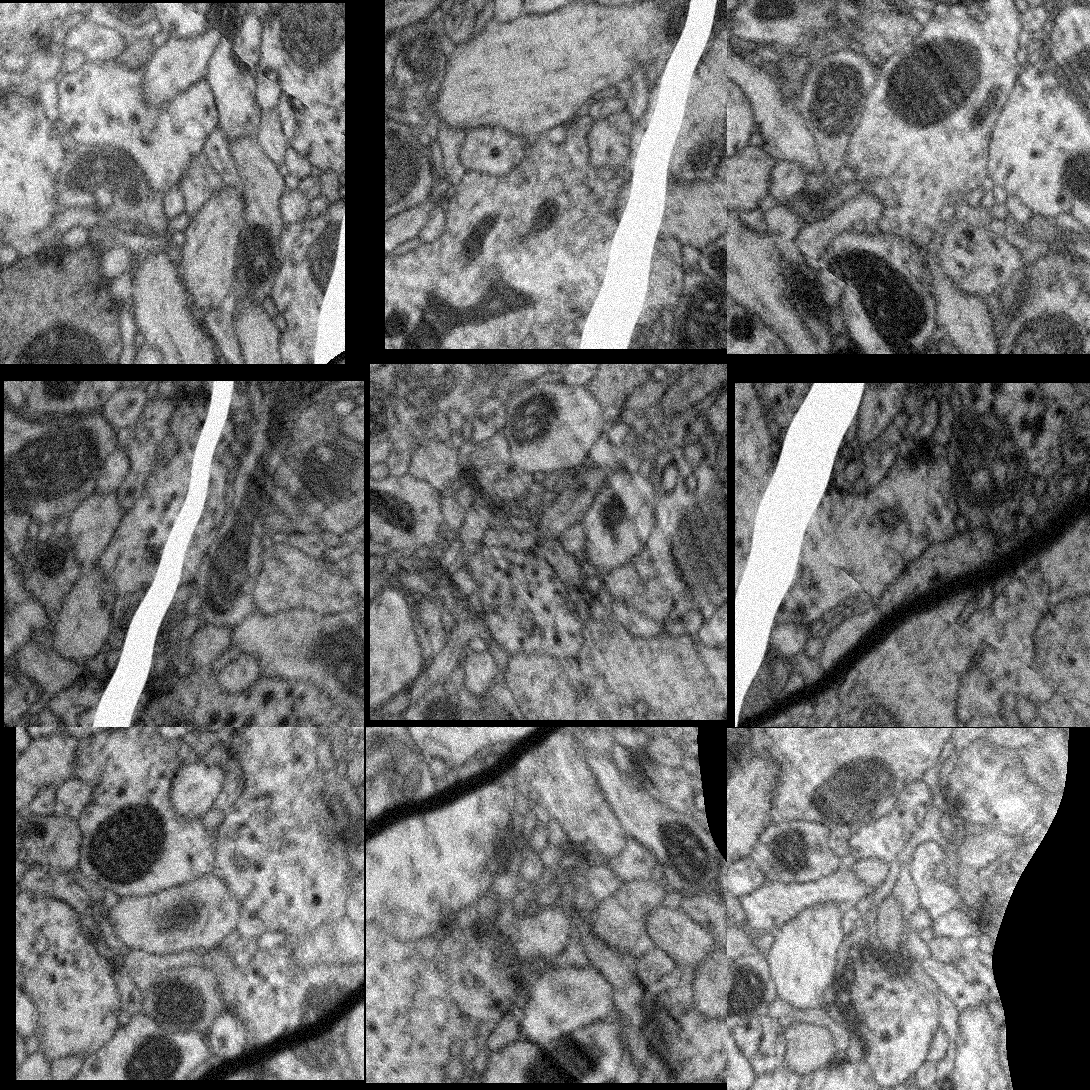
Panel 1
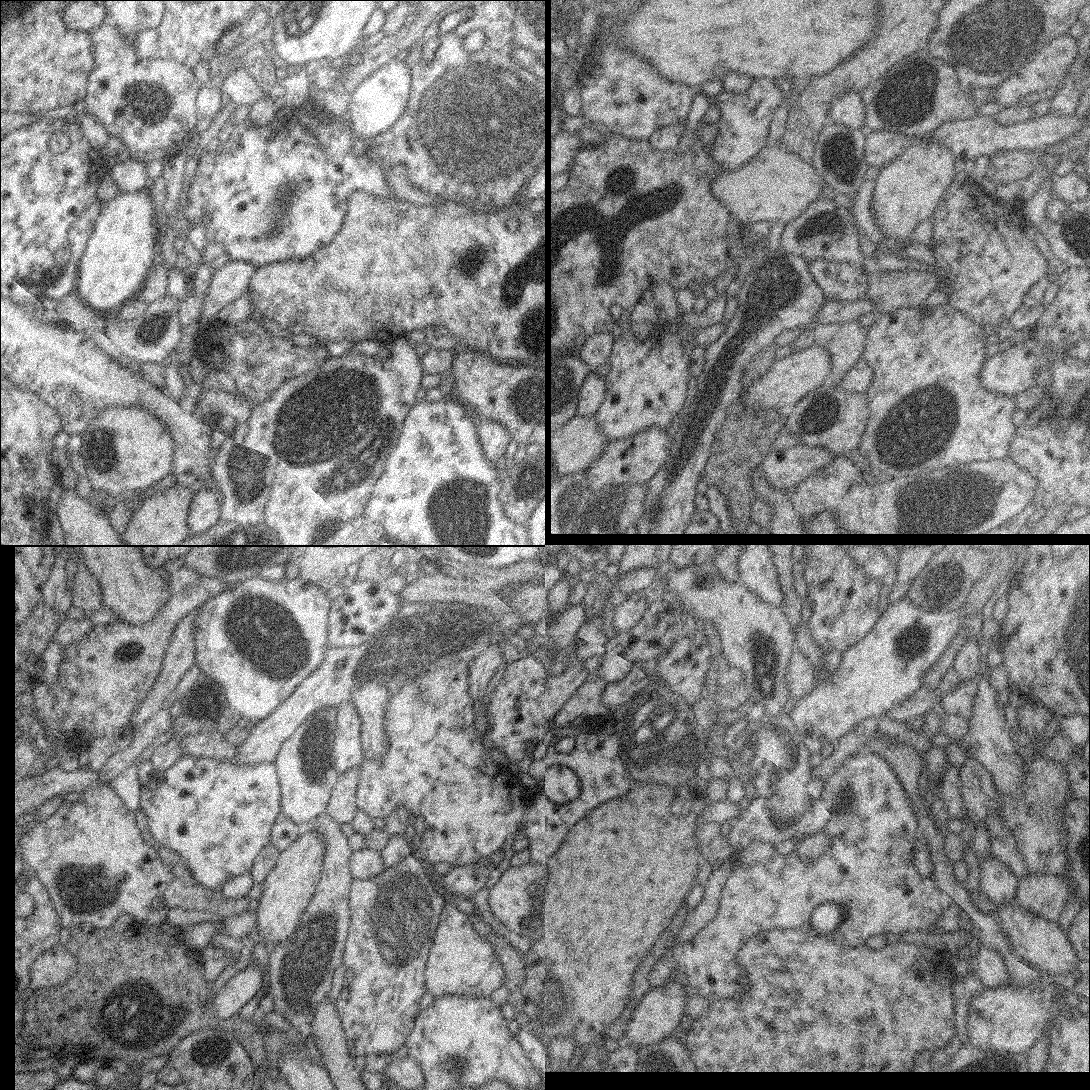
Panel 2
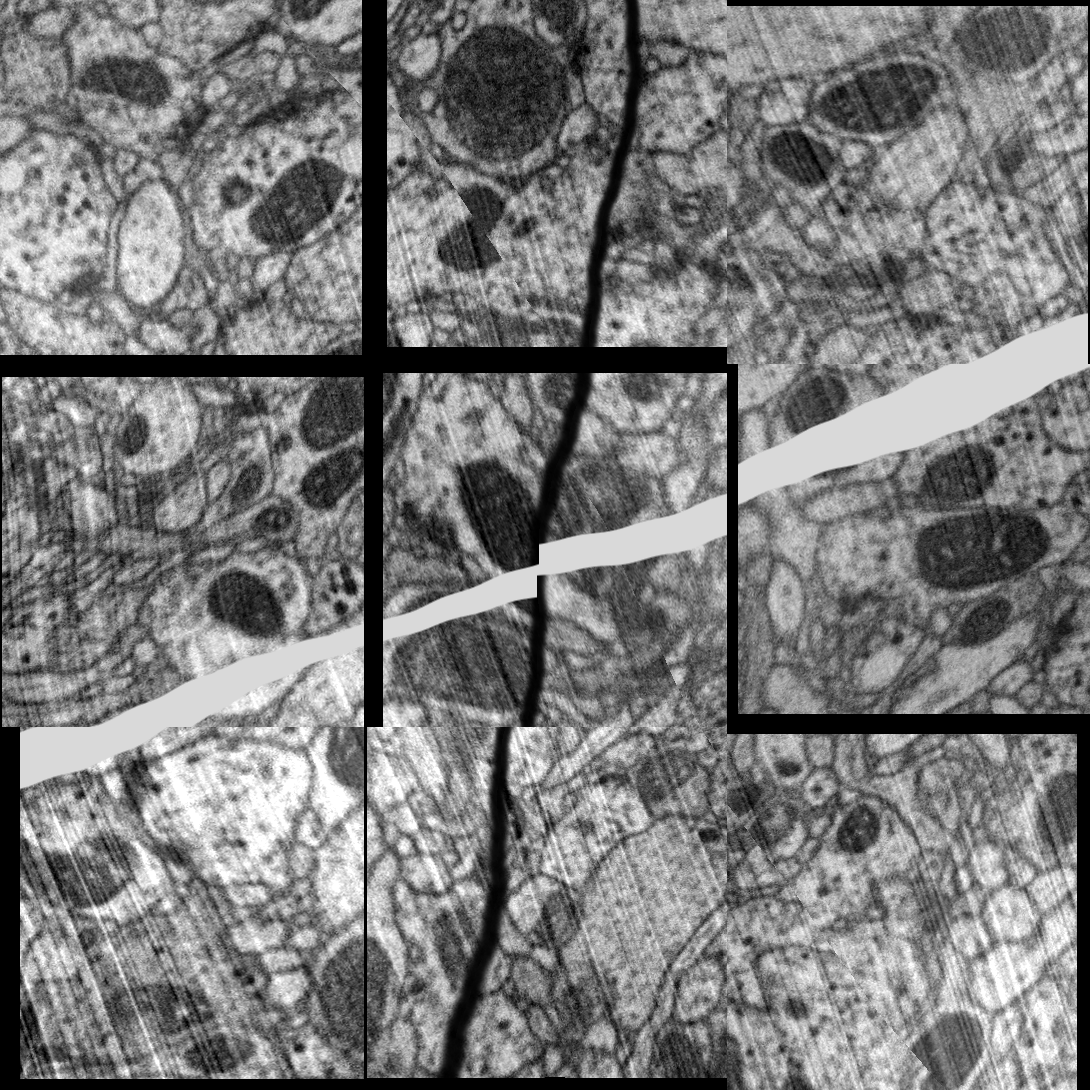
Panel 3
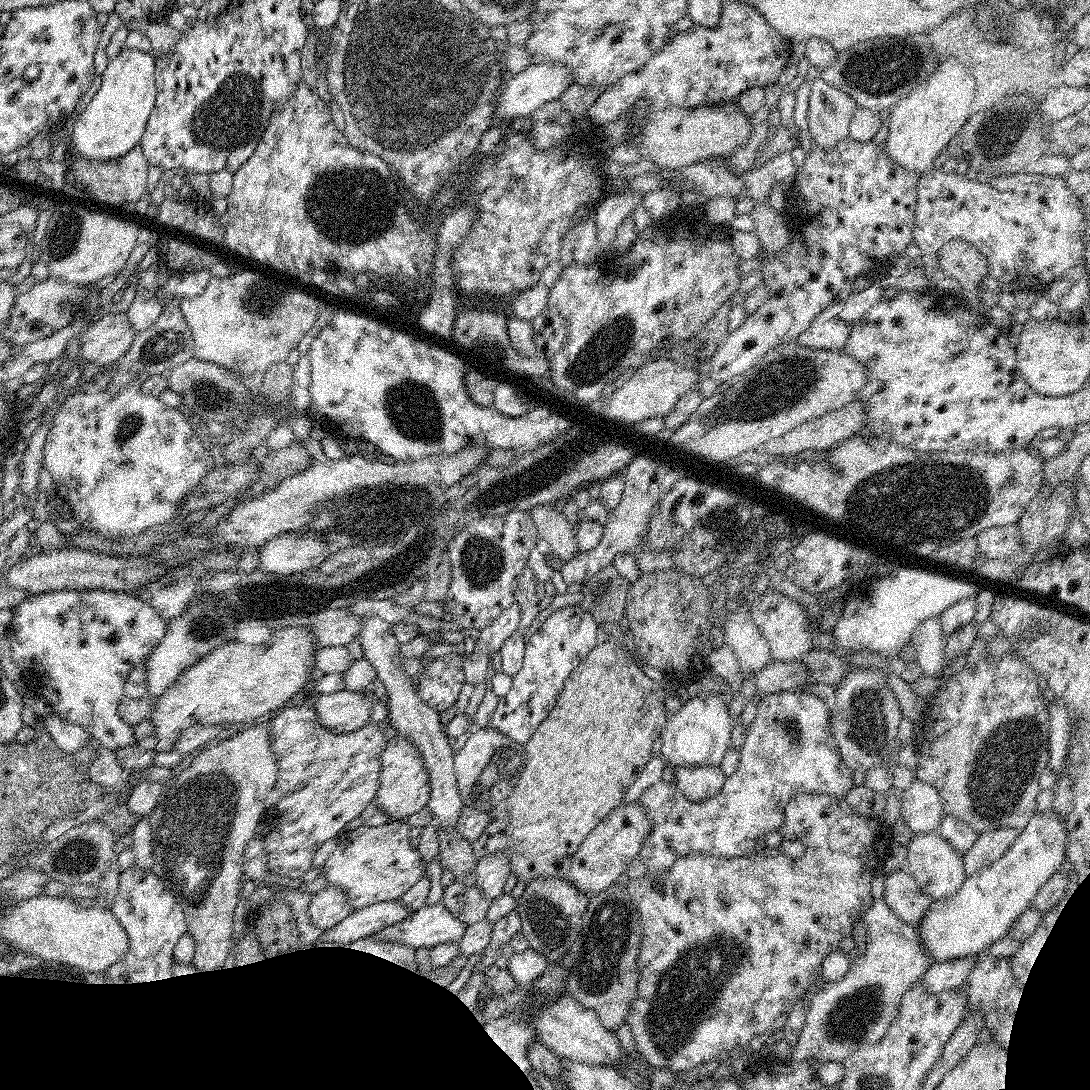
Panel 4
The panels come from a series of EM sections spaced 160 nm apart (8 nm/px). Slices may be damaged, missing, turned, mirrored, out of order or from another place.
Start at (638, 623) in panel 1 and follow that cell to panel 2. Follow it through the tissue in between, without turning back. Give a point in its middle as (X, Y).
(279, 192)

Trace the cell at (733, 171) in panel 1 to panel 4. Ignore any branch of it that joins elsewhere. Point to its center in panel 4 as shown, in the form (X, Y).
(106, 341)

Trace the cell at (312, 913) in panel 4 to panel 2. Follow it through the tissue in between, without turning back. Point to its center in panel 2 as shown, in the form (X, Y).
(406, 1074)

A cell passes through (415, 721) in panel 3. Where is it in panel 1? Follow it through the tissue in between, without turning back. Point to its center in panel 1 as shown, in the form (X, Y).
(247, 47)

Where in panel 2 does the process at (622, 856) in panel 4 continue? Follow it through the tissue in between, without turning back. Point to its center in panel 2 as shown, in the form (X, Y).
(655, 1019)

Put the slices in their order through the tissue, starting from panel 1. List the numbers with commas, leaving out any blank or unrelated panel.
1, 2, 3, 4

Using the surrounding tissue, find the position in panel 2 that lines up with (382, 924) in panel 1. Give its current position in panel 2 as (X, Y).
(824, 935)

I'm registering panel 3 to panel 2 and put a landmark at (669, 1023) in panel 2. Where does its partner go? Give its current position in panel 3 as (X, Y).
(697, 1019)

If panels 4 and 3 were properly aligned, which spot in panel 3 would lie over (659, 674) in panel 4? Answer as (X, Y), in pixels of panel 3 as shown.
(727, 835)

